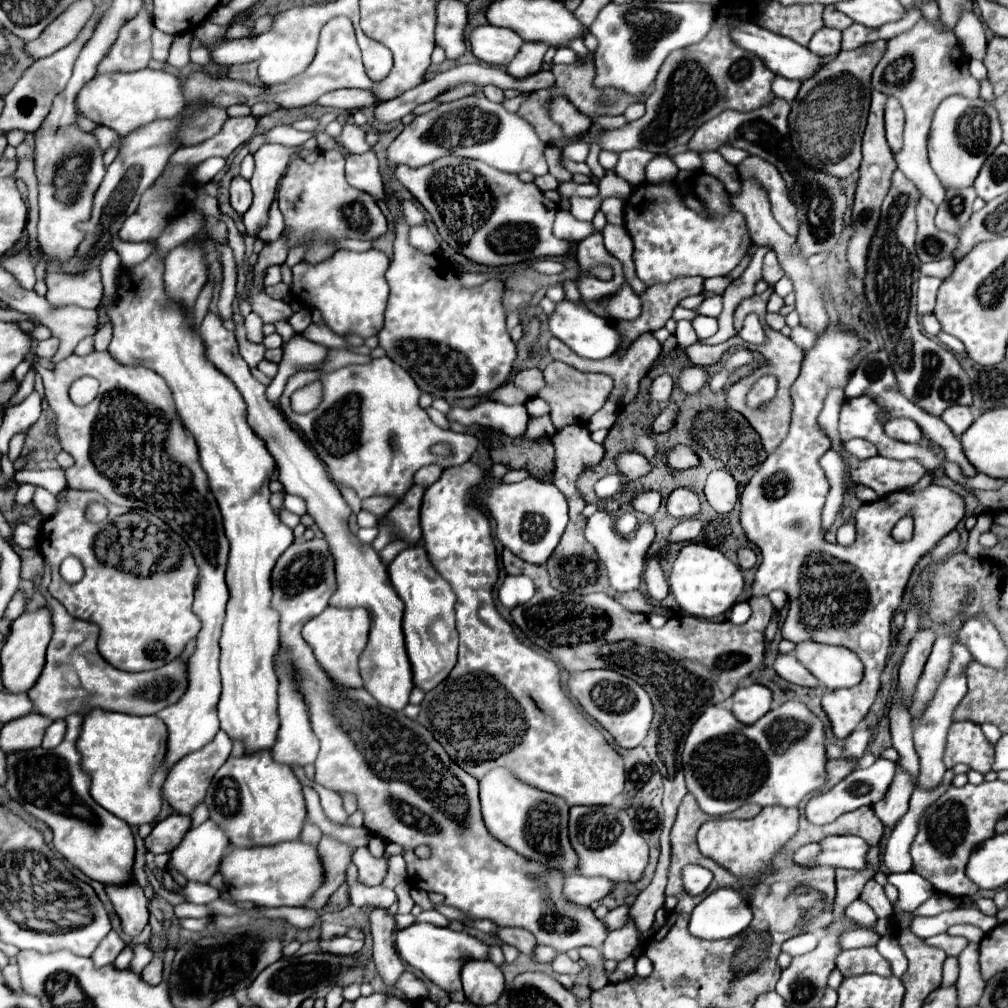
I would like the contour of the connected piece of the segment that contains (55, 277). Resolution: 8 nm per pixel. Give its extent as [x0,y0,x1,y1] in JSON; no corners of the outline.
[46,268,102,308]

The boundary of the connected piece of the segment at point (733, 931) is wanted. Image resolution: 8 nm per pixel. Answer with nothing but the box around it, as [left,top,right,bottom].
[688,886,752,940]

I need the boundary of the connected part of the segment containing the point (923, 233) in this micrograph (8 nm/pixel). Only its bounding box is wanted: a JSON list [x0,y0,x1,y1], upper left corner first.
[916,198,958,262]

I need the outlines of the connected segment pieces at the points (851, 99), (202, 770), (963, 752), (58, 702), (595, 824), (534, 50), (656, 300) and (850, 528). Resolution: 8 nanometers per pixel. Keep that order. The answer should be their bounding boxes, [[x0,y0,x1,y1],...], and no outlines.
[[788,40,884,180],[162,730,232,814],[944,722,994,774],[28,592,188,720],[570,806,648,882],[506,42,548,80],[612,276,704,354],[836,525,856,546]]

